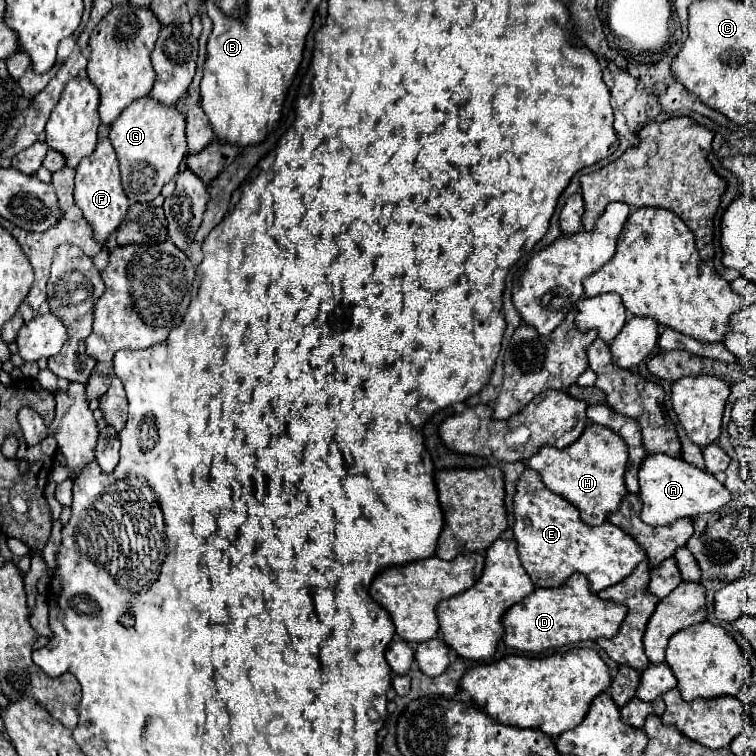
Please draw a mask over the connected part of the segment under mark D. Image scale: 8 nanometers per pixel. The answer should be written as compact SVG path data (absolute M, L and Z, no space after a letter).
M582 574L570 576L558 588L536 588L522 602L510 606L502 616L504 644L522 652L540 654L548 648L560 648L580 640L596 640L600 636L610 638L618 632L626 616L626 606L610 600L600 600L588 590L588 580Z

